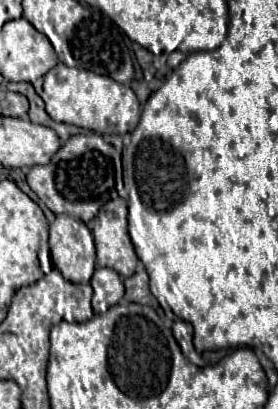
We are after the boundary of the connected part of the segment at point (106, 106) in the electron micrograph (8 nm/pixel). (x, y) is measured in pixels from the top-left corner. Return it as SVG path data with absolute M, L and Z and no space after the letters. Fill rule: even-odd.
M56 64L44 76L44 102L54 122L74 124L98 134L126 134L132 132L140 120L140 102L128 84L90 70L68 68L66 64Z

